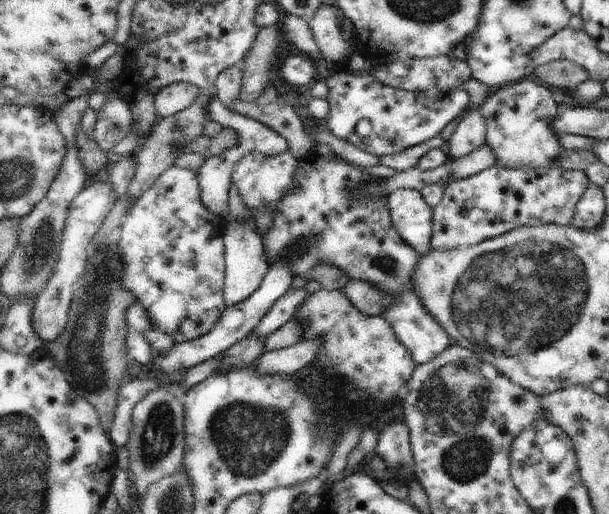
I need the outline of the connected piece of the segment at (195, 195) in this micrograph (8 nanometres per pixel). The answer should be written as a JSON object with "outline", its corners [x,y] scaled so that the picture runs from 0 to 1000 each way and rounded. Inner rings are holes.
{"outline":[[[282,323],[274,329],[253,356],[227,385],[220,403],[209,414],[207,430],[197,440],[194,449],[194,475],[197,496],[200,498],[202,521],[195,554],[207,560],[220,578],[222,586],[233,591],[243,607],[246,632],[253,642],[264,642],[266,648],[278,650],[287,669],[297,669],[309,661],[320,661],[338,652],[356,630],[365,607],[373,593],[366,576],[369,556],[369,473],[366,457],[373,426],[361,416],[353,416],[343,409],[330,387],[330,368],[322,335]]]}

